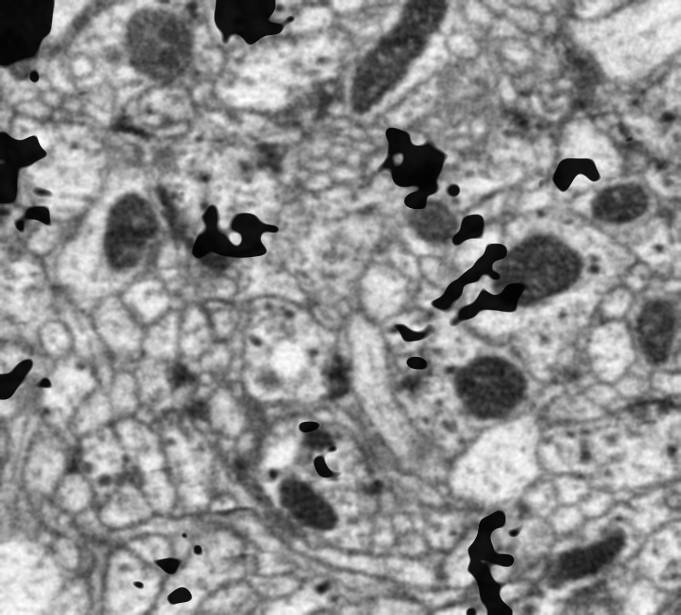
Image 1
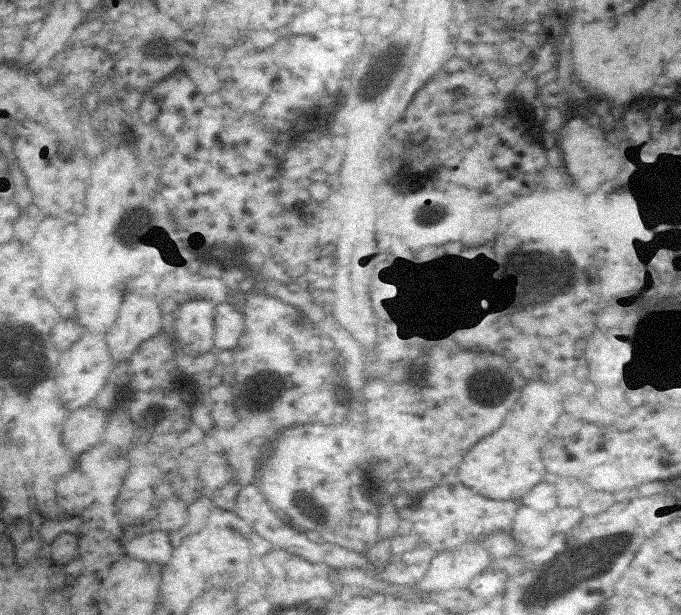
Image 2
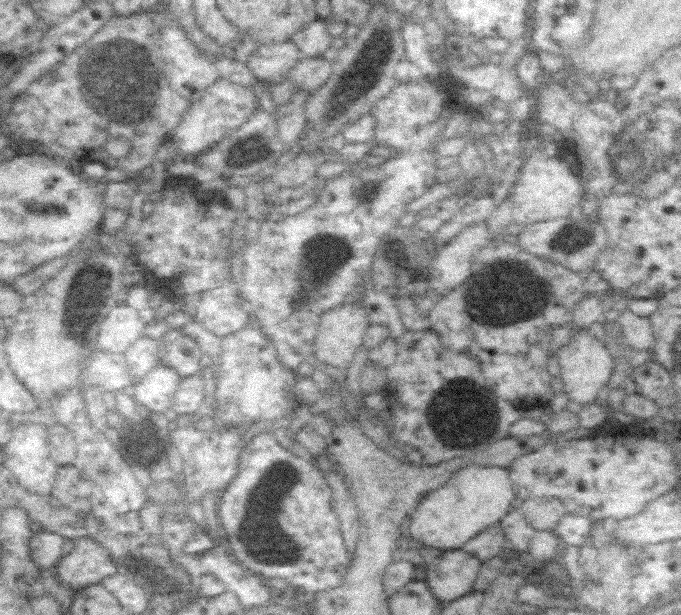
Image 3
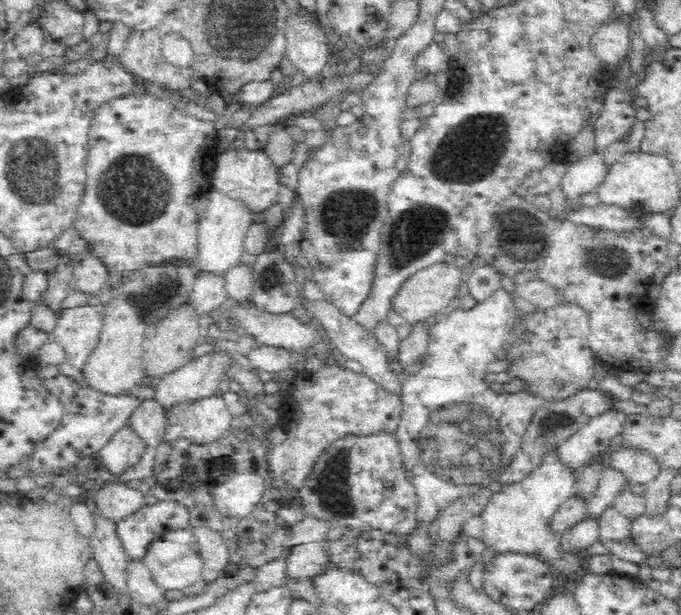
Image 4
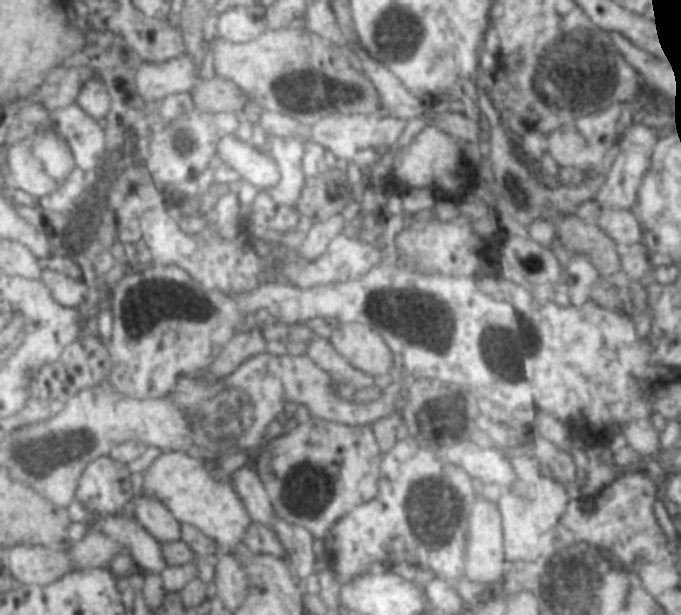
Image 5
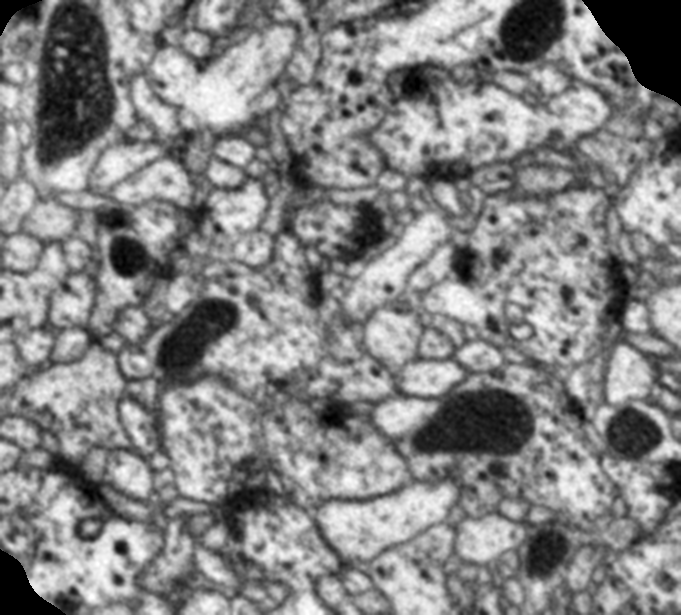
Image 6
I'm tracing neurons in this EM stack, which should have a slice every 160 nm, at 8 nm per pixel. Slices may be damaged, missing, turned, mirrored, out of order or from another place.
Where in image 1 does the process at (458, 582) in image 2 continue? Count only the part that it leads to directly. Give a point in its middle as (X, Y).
(463, 567)

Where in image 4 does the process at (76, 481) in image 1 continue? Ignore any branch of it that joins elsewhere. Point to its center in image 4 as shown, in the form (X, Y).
(118, 502)

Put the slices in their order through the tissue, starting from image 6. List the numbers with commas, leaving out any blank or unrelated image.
6, 2, 1, 3, 5, 4

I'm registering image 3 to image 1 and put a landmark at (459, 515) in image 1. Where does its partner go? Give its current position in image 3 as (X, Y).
(431, 549)

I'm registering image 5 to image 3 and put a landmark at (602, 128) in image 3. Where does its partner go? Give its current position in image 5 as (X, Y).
(606, 549)

